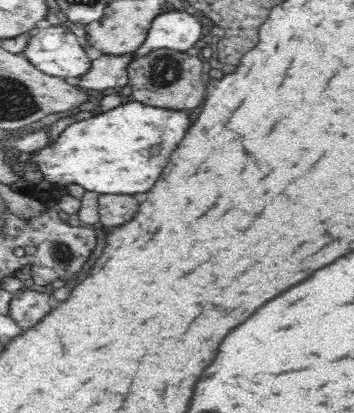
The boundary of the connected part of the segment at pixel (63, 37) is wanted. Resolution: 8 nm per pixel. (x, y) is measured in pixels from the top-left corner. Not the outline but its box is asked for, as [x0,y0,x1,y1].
[25,25,93,78]

